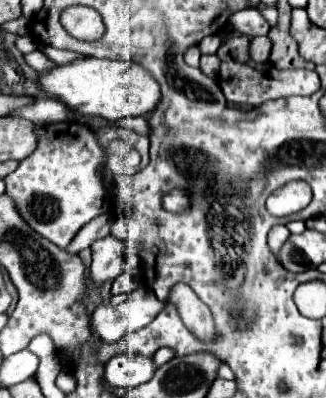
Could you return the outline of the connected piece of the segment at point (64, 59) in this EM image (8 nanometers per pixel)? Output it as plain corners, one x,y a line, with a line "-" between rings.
46,45
42,51
48,55
48,59
52,59
52,61
58,63
58,65
62,65
62,63
72,63
72,61
84,57
84,55
80,55
80,53
70,53
70,51
54,49
54,47
50,47
50,45

